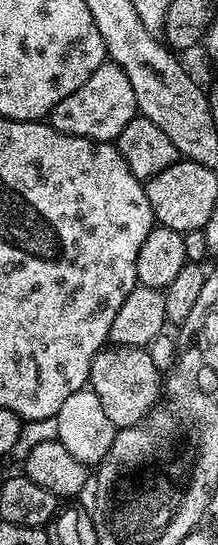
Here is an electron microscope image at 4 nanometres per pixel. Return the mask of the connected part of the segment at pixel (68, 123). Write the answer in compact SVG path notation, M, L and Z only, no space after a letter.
M105 61L93 72L88 82L84 83L84 87L72 91L68 99L54 108L52 124L68 135L113 142L137 113L135 92L132 91L127 73L114 62Z

